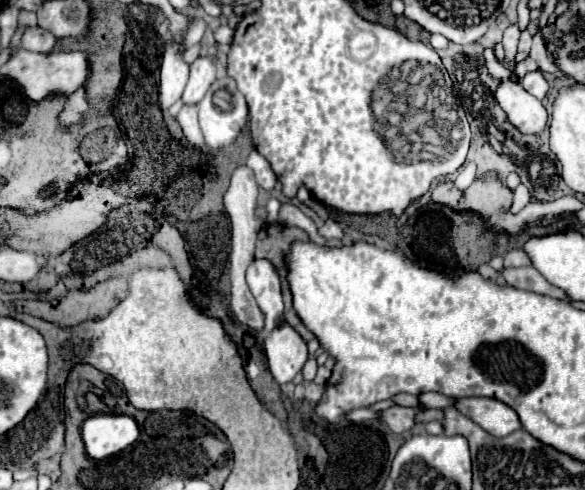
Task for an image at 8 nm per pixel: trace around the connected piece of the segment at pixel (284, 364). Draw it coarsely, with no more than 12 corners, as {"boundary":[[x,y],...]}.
{"boundary":[[282,318],[264,340],[268,370],[290,382],[308,360],[302,336]]}

